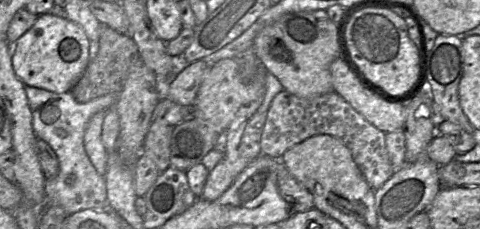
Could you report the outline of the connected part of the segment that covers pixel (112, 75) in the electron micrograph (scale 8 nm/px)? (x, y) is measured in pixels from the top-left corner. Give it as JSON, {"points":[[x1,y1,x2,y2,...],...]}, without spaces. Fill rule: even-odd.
{"points":[[102,26,98,39,97,55,89,61,83,75,71,89,71,94,79,103,87,103,104,95,119,95,123,90,129,70,139,59,137,45,127,34]]}

